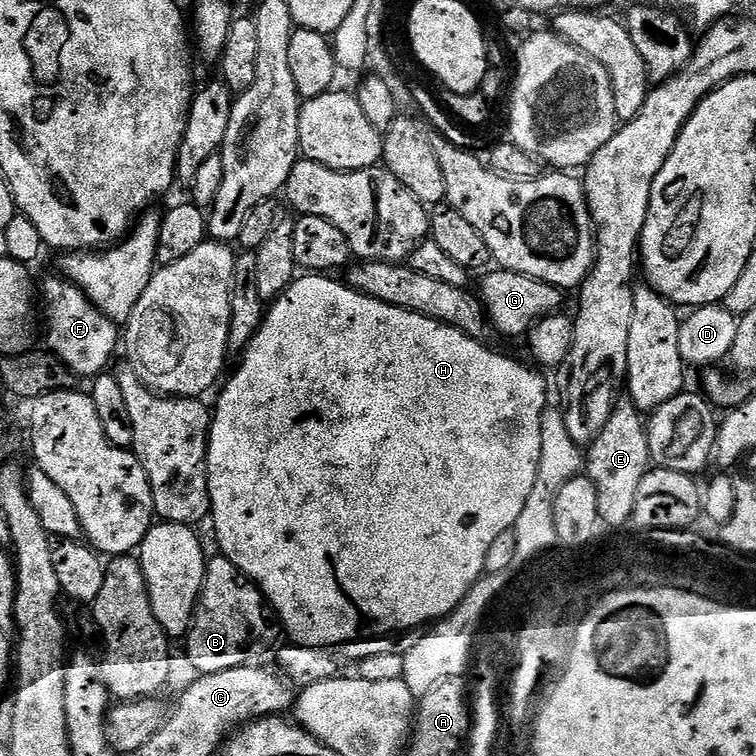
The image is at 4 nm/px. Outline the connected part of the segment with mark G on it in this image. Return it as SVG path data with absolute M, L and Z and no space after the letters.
M497 267L496 272L488 270L483 273L484 281L480 284L478 299L484 306L487 319L504 336L527 337L528 331L546 316L559 313L564 304L565 293L541 280L518 274L509 268Z

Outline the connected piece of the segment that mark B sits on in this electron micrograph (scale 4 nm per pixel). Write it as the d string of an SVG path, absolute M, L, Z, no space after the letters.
M216 554L213 560L211 557L204 566L202 590L186 637L188 664L193 673L201 676L218 674L222 670L234 670L243 664L259 661L259 656L277 643L277 625L274 620L272 625L271 619L273 617L264 595L240 573L238 566L234 566L234 562L227 560L223 554Z

